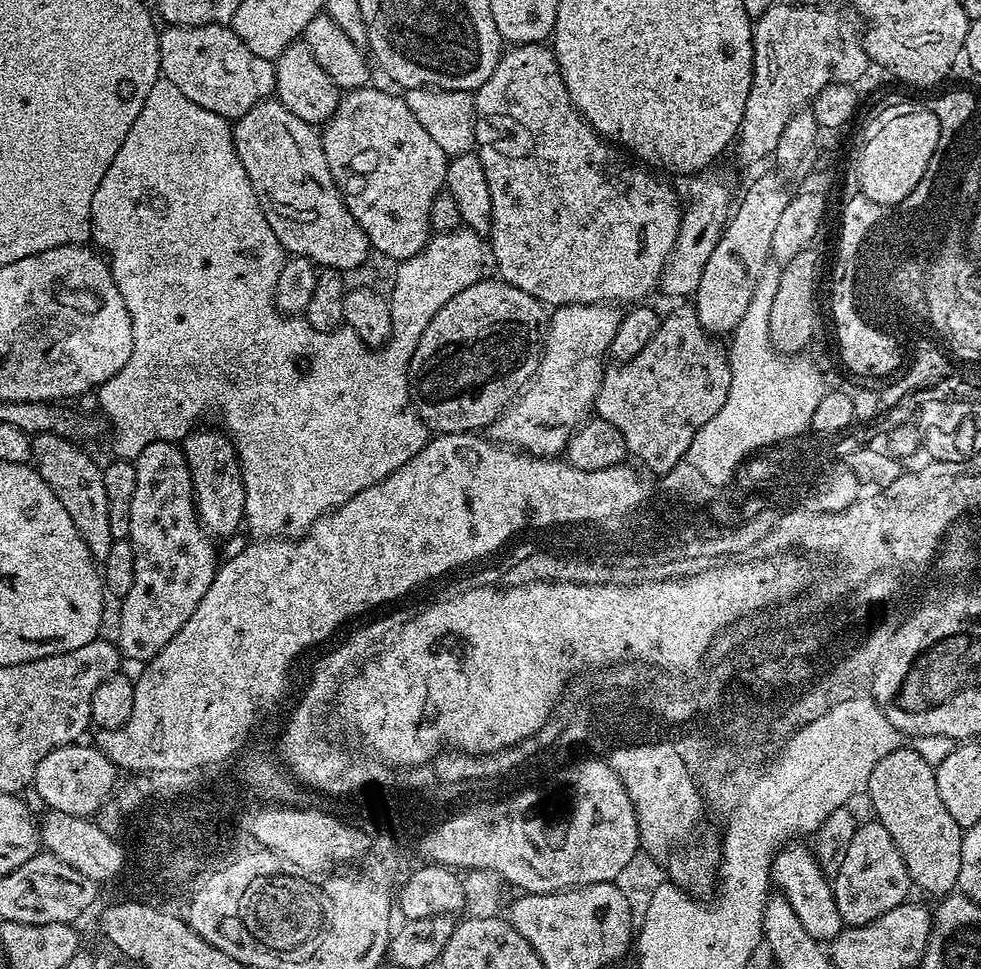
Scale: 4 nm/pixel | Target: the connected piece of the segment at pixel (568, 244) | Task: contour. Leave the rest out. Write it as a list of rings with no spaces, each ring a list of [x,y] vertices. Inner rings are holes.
[[[543,43],[518,44],[503,53],[490,78],[481,88],[477,88],[476,98],[476,142],[482,170],[486,170],[486,186],[490,186],[490,206],[492,207],[492,231],[490,233],[490,256],[496,259],[499,279],[512,284],[518,290],[526,290],[535,300],[548,306],[562,304],[610,304],[623,305],[623,300],[640,302],[643,296],[657,291],[660,276],[678,238],[682,204],[676,201],[672,188],[664,180],[659,180],[655,171],[633,162],[619,147],[613,146],[599,132],[593,130],[579,110],[572,105],[566,82],[562,82],[556,53]]]

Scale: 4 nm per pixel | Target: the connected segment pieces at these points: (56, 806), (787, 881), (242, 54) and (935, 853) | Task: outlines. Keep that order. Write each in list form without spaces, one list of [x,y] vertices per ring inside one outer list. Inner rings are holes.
[[[77,742],[67,744],[58,750],[50,750],[42,762],[38,762],[34,789],[45,804],[45,809],[71,816],[95,817],[96,813],[118,787],[118,769],[116,765],[91,743]]]
[[[789,842],[777,852],[772,860],[771,883],[775,891],[790,902],[794,914],[798,914],[798,922],[806,926],[806,934],[821,942],[830,942],[845,927],[844,919],[838,914],[838,906],[834,902],[832,885],[829,877],[818,866],[816,856],[811,847],[804,842]]]
[[[168,26],[159,33],[159,38],[163,79],[174,82],[174,86],[178,86],[178,90],[182,90],[190,102],[198,102],[202,110],[214,110],[214,114],[235,122],[242,114],[246,114],[246,110],[275,93],[275,63],[266,58],[258,58],[250,46],[241,42],[231,26]]]
[[[902,746],[874,766],[874,770],[868,779],[866,796],[872,799],[872,808],[875,819],[880,821],[886,830],[890,830],[890,838],[894,840],[894,846],[898,848],[898,854],[902,854],[902,862],[906,862],[908,876],[912,879],[913,885],[924,892],[929,892],[935,898],[943,898],[953,891],[958,885],[958,870],[962,870],[962,842],[964,832],[950,818],[950,813],[942,803],[938,795],[938,782],[936,781],[936,770],[933,765],[922,758],[915,747]]]

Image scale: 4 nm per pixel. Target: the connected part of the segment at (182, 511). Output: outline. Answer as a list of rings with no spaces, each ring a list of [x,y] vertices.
[[[156,440],[141,452],[135,453],[136,485],[134,486],[134,503],[130,505],[130,534],[134,550],[134,586],[130,594],[119,601],[120,604],[120,640],[118,647],[125,661],[153,660],[186,626],[190,614],[198,610],[202,594],[210,590],[218,567],[218,548],[207,532],[200,527],[200,517],[196,514],[196,501],[192,499],[192,479],[183,451],[175,443],[167,440]]]

